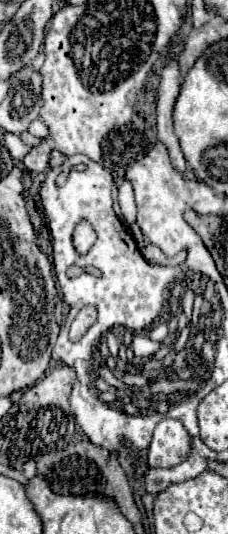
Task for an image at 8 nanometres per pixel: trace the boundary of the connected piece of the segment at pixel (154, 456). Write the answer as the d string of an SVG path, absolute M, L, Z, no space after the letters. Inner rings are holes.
M164 418L156 430L148 448L150 468L172 468L188 458L192 438L184 424L176 418Z

